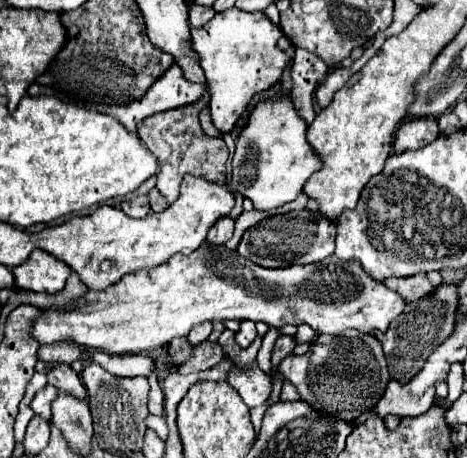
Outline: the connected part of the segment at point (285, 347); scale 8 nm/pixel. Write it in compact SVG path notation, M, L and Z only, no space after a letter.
M280 336L280 338L274 342L274 348L272 348L272 364L278 366L278 364L292 352L294 346L296 346L294 336Z

